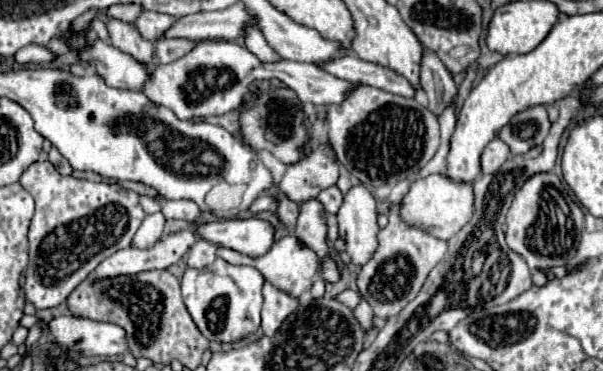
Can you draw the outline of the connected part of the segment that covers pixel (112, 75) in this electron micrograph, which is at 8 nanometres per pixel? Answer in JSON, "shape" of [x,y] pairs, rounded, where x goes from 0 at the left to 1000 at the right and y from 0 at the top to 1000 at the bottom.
{"shape":[[[167,105],[158,111],[151,132],[138,132],[134,159],[151,170],[151,181],[158,181],[158,191],[177,218],[177,229],[194,240],[231,245],[250,197],[247,175],[224,164],[224,154],[191,132],[187,121],[177,121]]]}

